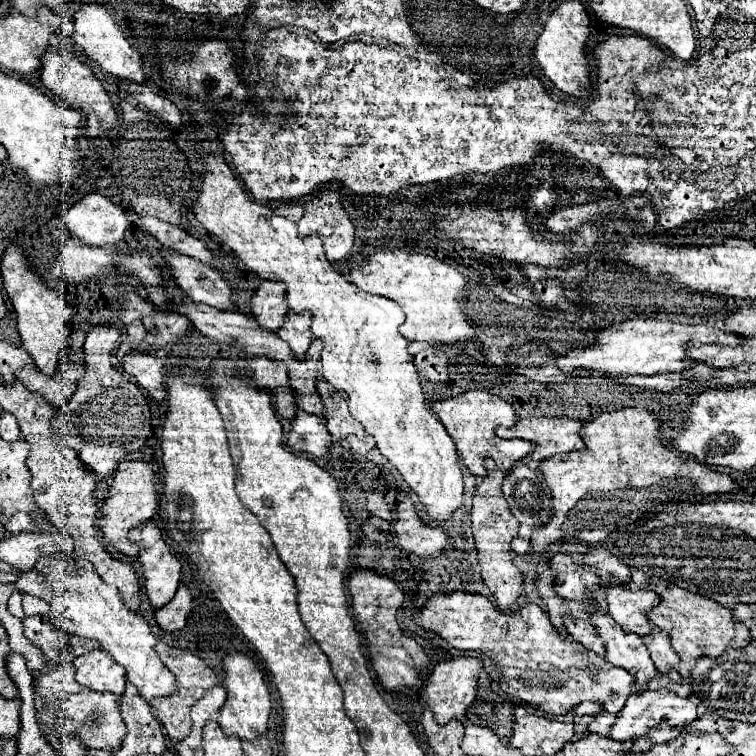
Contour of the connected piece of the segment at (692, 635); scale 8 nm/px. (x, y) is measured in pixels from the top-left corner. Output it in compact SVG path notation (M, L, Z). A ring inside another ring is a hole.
M641 569L631 571L631 580L625 586L631 590L636 590L636 586L639 586L641 589L649 589L649 591L659 593L661 601L657 607L647 611L647 619L653 625L657 625L659 629L669 633L669 637L673 641L673 649L677 651L677 655L681 659L677 671L683 679L691 677L691 669L699 657L707 655L707 657L715 659L715 657L723 655L723 651L729 647L747 647L751 643L749 629L745 625L741 625L739 621L733 621L731 609L725 609L723 605L719 605L703 595L693 595L689 591L683 591L683 589L679 589L671 583L665 583L653 575L647 575ZM691 597L695 597L695 599L691 599Z

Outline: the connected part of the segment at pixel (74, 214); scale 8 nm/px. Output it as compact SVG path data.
M91 193L79 199L63 215L63 223L73 235L83 239L91 247L121 241L129 225L125 211L99 193Z

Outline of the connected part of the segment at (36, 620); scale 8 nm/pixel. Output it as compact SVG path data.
M29 615L21 623L23 635L43 651L43 655L51 663L49 669L55 669L63 661L63 651L67 649L69 635L57 631L49 621L43 621L39 615Z

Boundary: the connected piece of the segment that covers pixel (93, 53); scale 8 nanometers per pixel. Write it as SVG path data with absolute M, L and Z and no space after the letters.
M85 3L83 9L79 9L79 13L75 13L75 31L71 37L85 49L85 53L91 59L95 59L101 65L103 71L107 71L119 79L145 83L141 55L131 47L131 43L125 39L125 33L117 27L115 19L103 9L103 5Z

